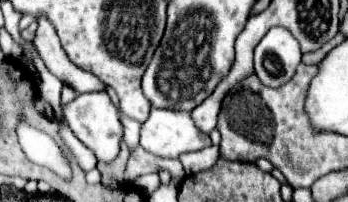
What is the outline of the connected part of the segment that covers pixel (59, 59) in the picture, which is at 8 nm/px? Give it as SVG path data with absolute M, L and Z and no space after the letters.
M39 16L37 22L39 22L39 26L35 32L33 46L37 48L39 56L43 58L45 66L49 68L49 72L53 72L61 82L65 82L67 86L71 86L77 92L105 90L105 86L101 84L99 78L91 76L91 72L83 72L81 68L71 64L71 60L67 58L67 54L63 52L63 48L59 44L59 38L55 34L53 24L45 16Z

